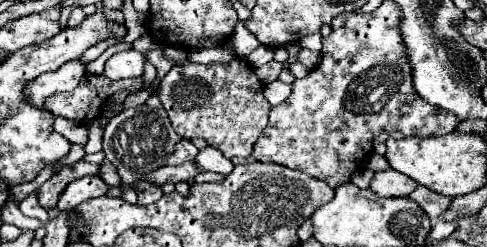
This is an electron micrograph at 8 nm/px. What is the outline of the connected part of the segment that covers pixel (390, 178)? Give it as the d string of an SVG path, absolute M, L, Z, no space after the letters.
M384 170L384 172L376 172L374 180L370 184L370 188L378 194L378 196L408 196L412 192L412 188L416 188L418 184L396 172L396 170Z

